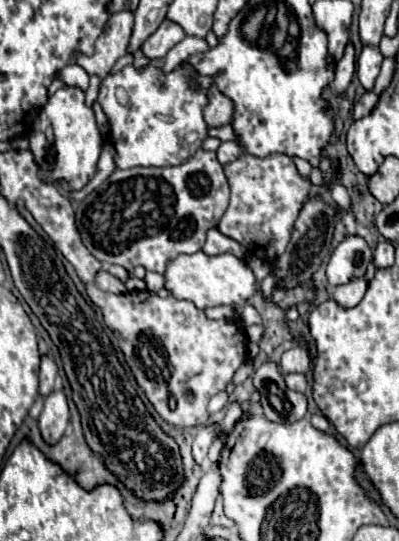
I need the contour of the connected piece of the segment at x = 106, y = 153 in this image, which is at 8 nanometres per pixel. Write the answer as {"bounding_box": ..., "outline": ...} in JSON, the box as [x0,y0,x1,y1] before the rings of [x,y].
{"bounding_box":[65,143,115,201],"outline":[[[107,143],[101,151],[101,157],[99,157],[99,163],[97,163],[97,171],[95,171],[95,177],[79,191],[69,191],[65,193],[69,199],[75,199],[75,201],[83,201],[93,189],[97,189],[113,171],[115,171],[115,163],[113,163],[113,155],[115,155],[115,149],[111,143]]]}

